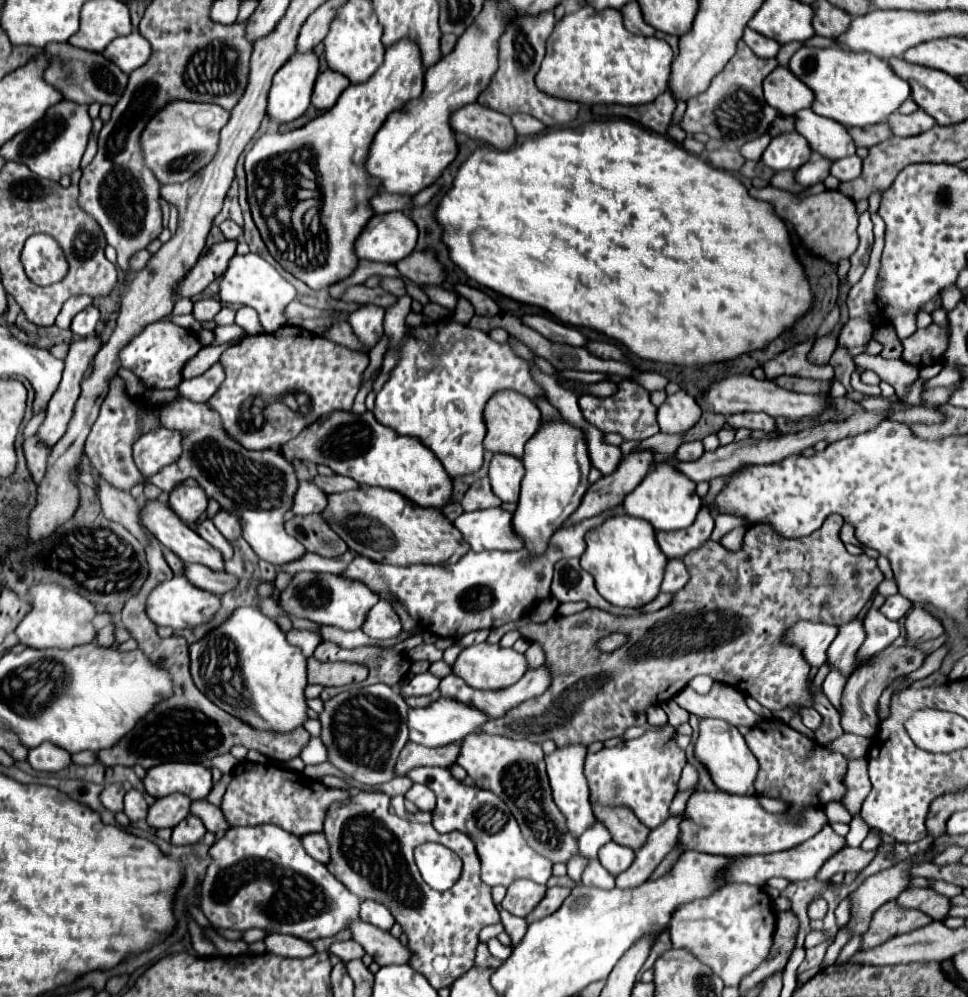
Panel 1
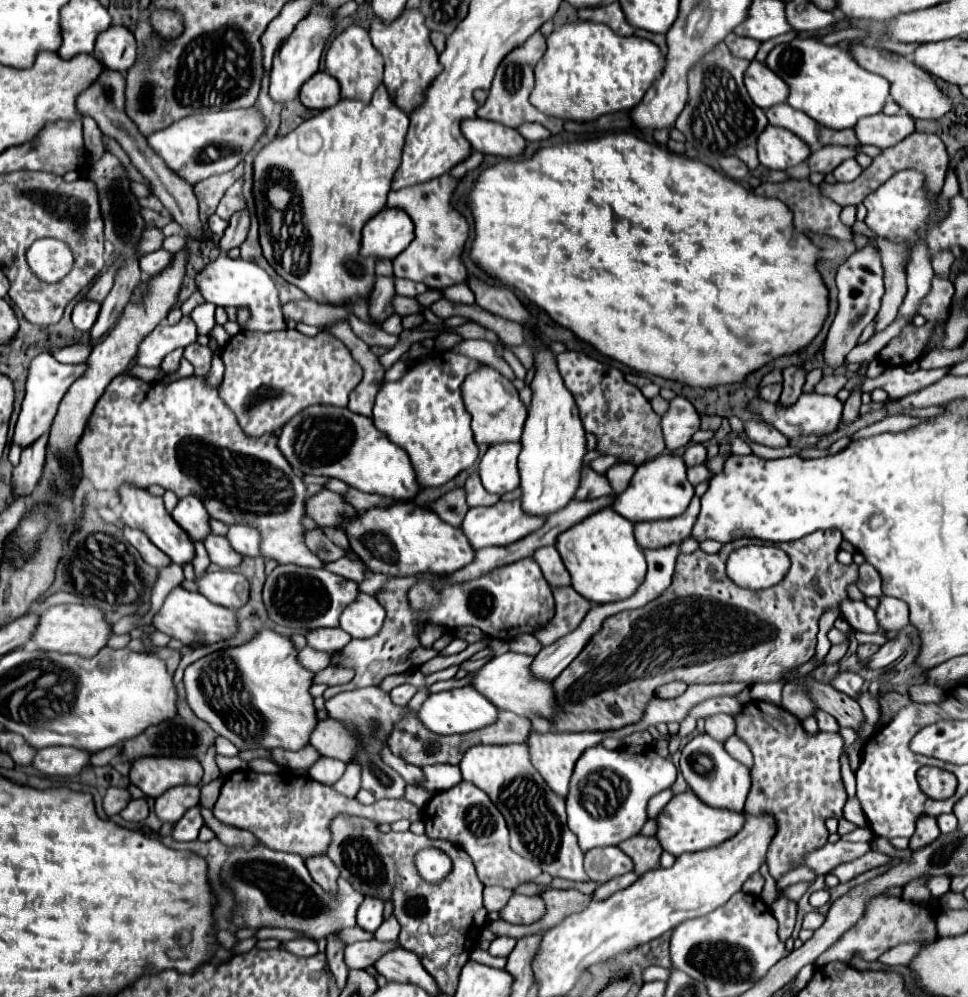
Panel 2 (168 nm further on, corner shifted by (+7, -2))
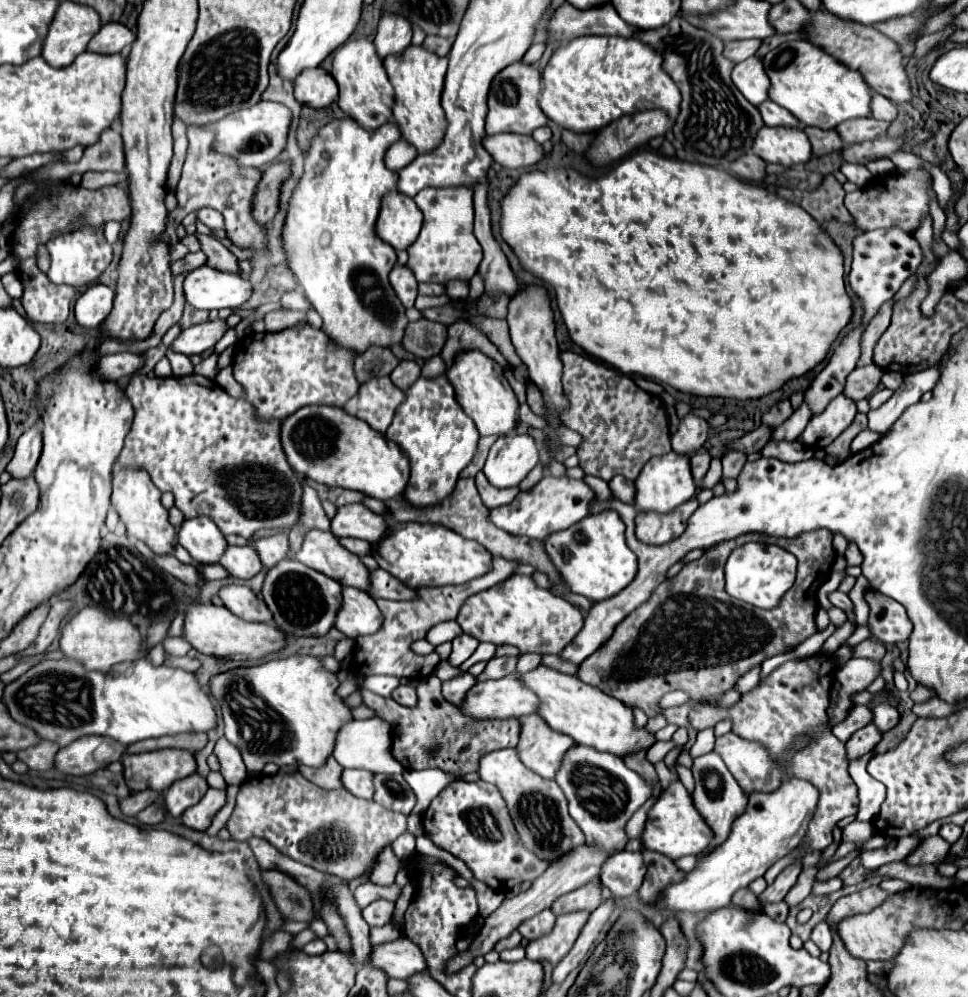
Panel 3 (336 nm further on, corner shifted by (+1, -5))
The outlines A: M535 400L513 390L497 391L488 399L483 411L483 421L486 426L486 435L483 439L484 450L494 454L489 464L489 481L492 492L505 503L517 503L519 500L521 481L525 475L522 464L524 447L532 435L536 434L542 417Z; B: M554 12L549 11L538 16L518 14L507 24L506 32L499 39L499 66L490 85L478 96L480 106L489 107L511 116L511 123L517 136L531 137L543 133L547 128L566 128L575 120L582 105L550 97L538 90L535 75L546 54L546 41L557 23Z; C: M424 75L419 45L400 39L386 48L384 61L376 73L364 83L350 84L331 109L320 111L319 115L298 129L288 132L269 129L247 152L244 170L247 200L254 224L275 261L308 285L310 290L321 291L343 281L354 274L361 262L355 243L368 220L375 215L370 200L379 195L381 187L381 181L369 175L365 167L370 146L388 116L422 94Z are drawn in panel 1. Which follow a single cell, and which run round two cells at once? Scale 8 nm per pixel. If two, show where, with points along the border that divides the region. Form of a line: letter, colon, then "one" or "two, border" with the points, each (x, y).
A: two, border (494, 454), (496, 452), (503, 452), (514, 454), (520, 458)
B: two, border (510, 115), (516, 112), (524, 112), (538, 118), (547, 127)
C: one

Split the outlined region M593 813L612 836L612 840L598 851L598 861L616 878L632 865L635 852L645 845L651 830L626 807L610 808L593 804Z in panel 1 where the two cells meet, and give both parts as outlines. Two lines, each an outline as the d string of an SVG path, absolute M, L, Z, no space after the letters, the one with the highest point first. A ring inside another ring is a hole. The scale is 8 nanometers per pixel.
M593 804L593 813L598 820L608 828L612 840L623 847L630 847L632 851L639 851L648 840L649 827L646 827L632 811L626 807L603 807Z
M610 841L598 851L597 858L602 867L616 878L616 875L623 873L632 865L635 859L635 851L632 851L630 847L623 847L614 841Z

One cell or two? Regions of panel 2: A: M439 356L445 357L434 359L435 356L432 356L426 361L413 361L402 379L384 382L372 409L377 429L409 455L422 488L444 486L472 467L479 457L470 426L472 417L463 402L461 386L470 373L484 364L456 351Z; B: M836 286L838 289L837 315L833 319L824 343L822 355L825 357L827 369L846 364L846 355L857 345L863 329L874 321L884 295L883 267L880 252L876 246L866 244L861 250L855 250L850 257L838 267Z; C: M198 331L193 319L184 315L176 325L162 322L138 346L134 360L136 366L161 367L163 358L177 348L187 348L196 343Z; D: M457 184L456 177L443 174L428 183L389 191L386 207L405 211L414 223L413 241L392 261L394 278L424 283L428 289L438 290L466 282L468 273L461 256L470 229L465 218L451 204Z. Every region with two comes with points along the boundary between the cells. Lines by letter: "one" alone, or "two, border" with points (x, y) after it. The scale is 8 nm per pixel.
A: one
B: one
C: one
D: one

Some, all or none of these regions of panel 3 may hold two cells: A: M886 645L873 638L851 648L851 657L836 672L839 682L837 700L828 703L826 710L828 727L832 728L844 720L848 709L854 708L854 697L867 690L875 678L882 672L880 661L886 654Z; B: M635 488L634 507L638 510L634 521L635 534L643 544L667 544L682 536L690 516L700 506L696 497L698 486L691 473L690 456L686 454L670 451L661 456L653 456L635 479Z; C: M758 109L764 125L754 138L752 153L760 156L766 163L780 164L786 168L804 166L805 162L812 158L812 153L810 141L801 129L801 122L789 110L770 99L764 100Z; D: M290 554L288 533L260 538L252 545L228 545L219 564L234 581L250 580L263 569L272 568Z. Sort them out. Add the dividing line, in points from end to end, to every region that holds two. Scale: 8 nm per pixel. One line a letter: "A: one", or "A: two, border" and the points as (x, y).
A: two, border (851, 657), (866, 657), (879, 661)
B: two, border (695, 497), (691, 497), (665, 513), (653, 510), (638, 511)
C: two, border (764, 125), (798, 126), (800, 128)
D: two, border (252, 545), (251, 547), (258, 555), (264, 568)

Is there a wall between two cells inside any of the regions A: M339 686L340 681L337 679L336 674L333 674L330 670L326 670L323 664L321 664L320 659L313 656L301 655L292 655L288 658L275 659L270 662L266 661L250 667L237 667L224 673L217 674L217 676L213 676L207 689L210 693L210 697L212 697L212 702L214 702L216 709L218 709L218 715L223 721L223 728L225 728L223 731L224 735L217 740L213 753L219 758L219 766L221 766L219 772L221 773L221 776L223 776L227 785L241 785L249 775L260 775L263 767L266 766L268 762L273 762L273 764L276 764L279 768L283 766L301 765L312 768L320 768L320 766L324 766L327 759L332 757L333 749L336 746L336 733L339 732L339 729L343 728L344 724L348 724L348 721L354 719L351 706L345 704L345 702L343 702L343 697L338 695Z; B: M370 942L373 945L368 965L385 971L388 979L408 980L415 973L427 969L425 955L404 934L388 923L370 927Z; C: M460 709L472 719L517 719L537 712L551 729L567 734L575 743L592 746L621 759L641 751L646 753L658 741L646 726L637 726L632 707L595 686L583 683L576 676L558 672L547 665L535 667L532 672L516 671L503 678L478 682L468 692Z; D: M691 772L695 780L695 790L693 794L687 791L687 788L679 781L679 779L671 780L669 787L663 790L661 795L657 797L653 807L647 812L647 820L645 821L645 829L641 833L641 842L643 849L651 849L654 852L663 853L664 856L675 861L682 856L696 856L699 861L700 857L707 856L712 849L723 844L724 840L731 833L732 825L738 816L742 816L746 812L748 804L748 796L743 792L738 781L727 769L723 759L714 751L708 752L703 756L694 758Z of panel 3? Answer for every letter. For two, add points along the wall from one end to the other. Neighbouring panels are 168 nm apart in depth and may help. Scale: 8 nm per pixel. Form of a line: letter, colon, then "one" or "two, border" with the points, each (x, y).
A: two, border (222, 736), (238, 751), (249, 774)
B: two, border (400, 936), (391, 941), (376, 944), (373, 947)
C: two, border (520, 673), (519, 678), (538, 697), (537, 711)
D: two, border (692, 795), (691, 800), (694, 807), (713, 832), (713, 840), (696, 857)

